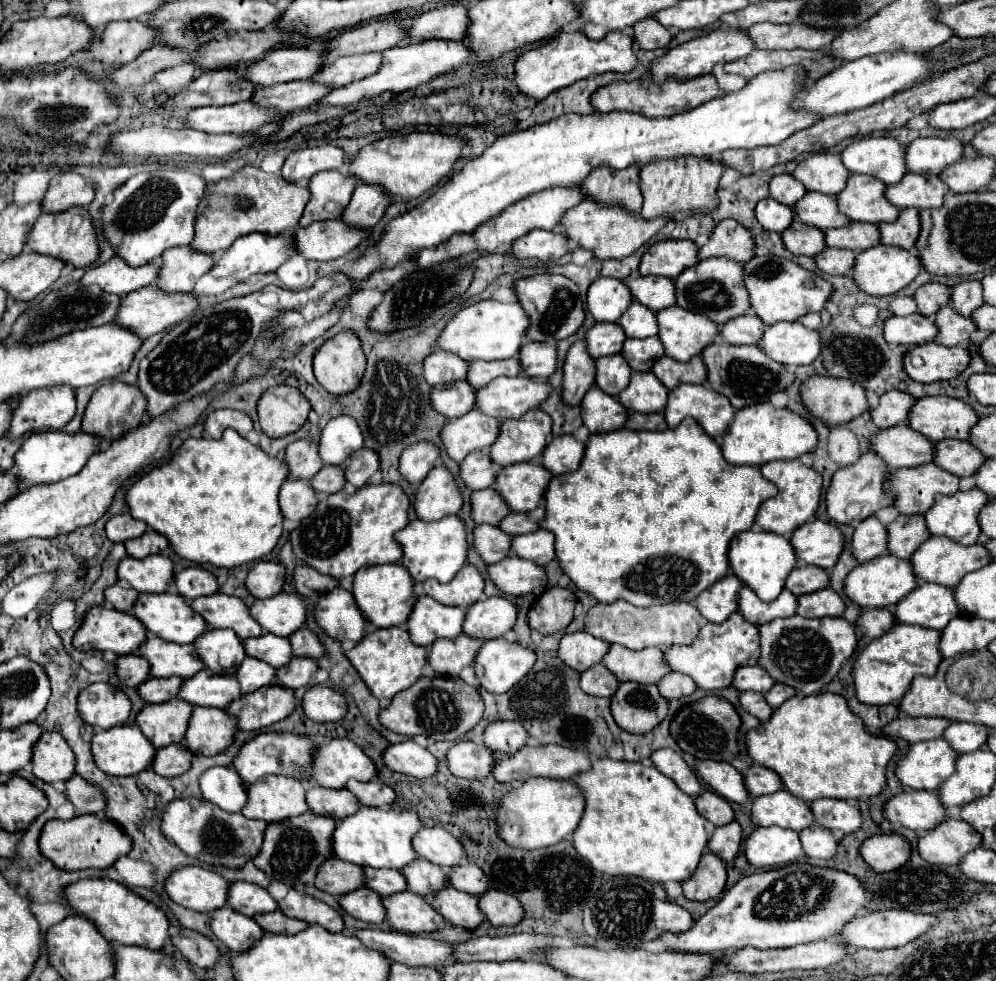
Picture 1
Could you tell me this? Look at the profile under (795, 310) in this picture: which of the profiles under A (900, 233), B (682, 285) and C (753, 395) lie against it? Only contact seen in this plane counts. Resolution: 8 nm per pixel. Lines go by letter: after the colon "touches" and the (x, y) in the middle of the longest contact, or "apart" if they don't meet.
A: apart
B: touches (746, 289)
C: apart

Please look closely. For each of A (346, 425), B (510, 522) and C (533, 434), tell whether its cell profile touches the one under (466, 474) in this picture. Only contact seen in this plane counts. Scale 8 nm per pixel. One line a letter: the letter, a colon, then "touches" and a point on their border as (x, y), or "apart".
A: apart
B: apart
C: touches (491, 460)

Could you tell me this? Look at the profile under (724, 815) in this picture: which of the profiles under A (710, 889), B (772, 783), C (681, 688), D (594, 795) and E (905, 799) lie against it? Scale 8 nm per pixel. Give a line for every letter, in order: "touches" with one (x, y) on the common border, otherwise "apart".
A: apart
B: apart
C: apart
D: touches (699, 813)
E: apart

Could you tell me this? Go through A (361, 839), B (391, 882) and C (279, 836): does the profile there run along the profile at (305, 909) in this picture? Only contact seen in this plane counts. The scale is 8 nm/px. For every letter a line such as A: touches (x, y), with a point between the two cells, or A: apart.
A: apart
B: apart
C: touches (297, 890)

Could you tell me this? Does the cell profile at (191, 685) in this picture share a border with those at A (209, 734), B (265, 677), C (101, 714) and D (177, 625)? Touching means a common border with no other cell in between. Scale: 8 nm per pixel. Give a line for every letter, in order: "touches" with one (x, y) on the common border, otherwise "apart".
A: touches (209, 706)
B: touches (237, 683)
C: apart
D: apart

